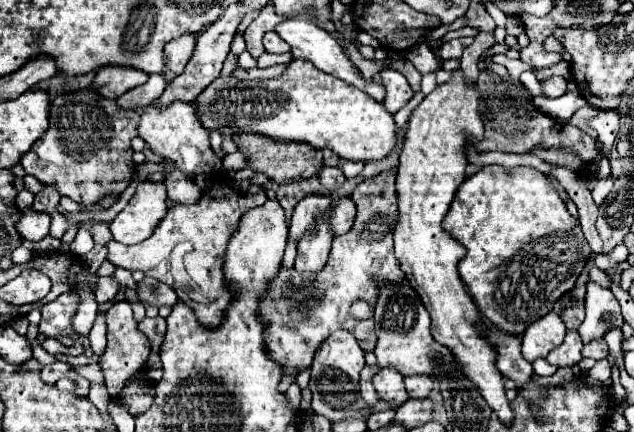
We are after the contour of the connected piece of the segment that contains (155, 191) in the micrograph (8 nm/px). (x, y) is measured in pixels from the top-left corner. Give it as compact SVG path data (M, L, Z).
M141 182L137 186L137 192L127 202L127 206L109 224L113 240L121 244L137 244L149 238L159 218L163 218L167 206L169 202L163 182Z

